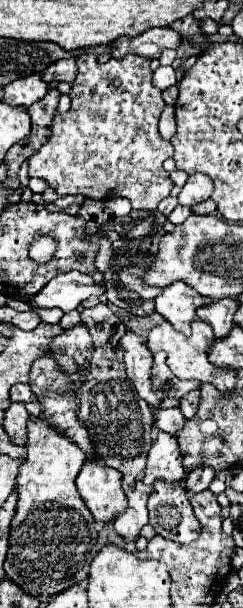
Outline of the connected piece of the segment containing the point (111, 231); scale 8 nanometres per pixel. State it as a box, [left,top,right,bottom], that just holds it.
[80,198,166,316]

